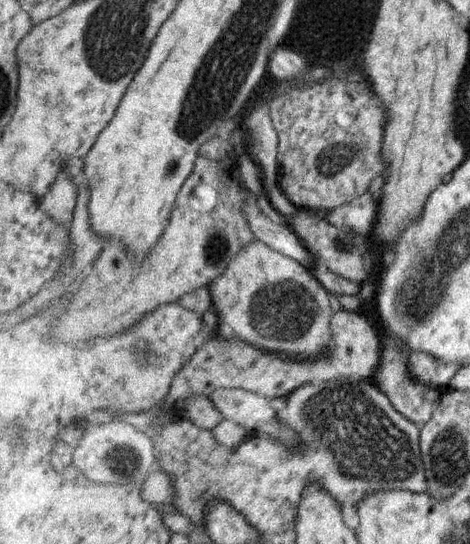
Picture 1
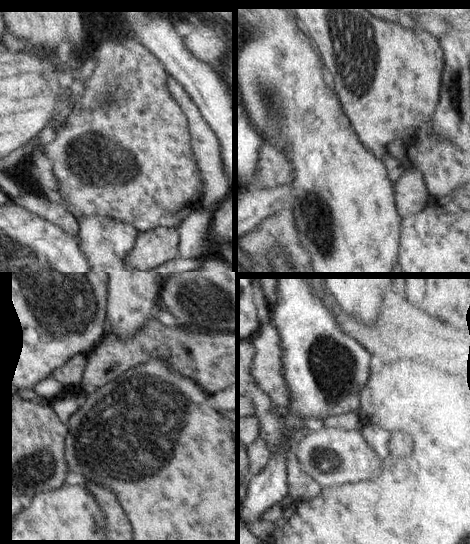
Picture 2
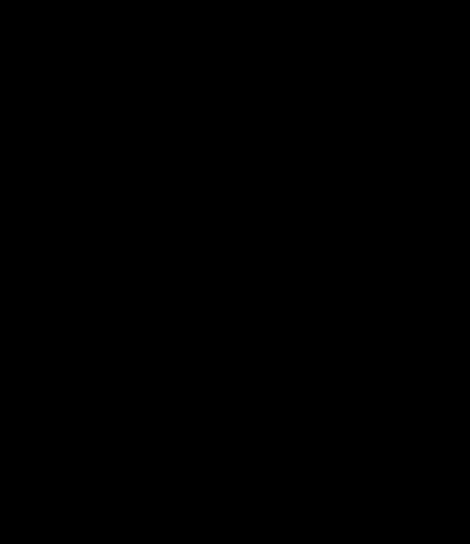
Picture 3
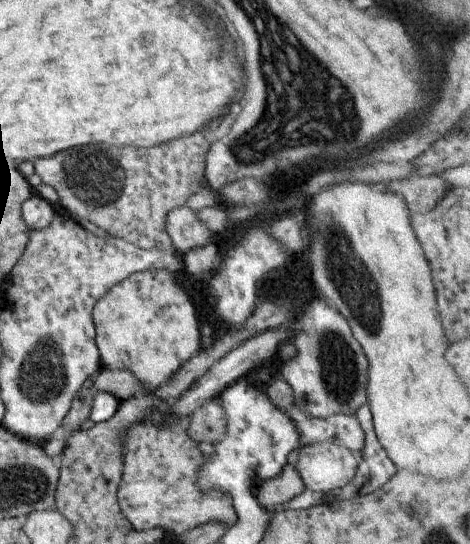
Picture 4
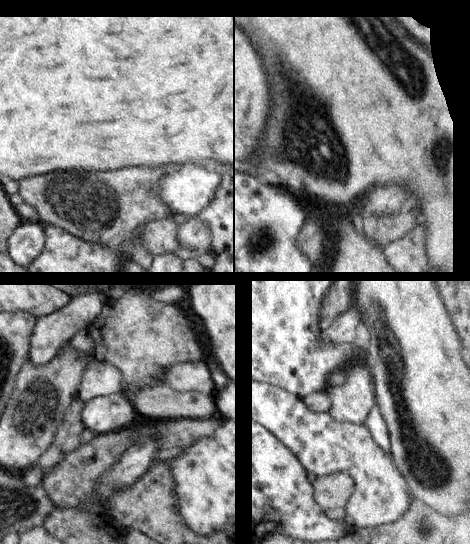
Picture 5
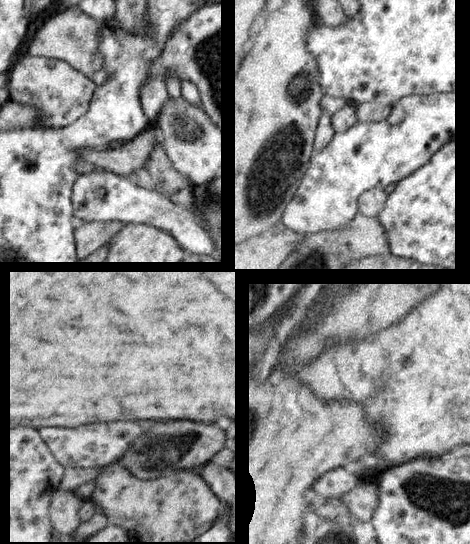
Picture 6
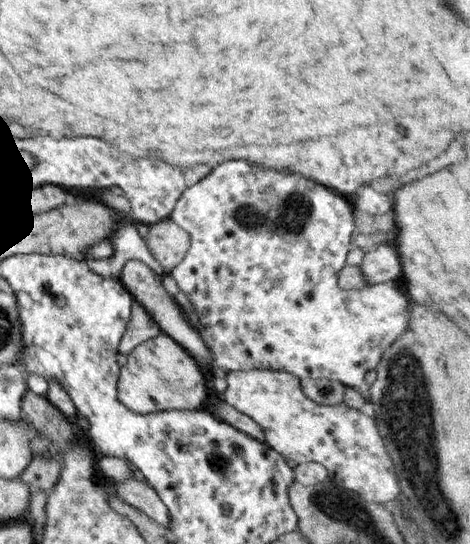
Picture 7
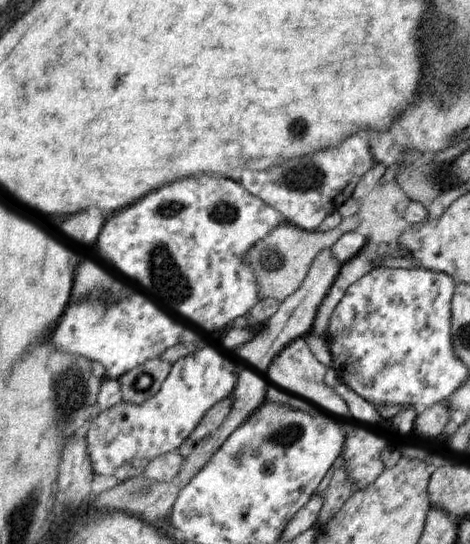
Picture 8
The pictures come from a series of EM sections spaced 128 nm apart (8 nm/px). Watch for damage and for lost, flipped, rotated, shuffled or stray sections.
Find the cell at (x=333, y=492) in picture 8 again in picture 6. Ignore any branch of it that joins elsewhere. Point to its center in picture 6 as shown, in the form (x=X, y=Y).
(x=92, y=235)

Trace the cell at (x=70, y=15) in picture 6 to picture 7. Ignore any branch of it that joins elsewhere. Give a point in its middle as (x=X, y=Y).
(x=142, y=327)

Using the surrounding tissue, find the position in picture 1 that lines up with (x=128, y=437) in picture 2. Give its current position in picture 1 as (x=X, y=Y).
(x=353, y=441)

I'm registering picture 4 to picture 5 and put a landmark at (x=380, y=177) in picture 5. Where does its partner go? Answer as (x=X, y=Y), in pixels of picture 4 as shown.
(x=396, y=163)

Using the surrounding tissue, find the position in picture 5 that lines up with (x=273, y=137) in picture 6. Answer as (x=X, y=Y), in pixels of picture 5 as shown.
(x=427, y=425)

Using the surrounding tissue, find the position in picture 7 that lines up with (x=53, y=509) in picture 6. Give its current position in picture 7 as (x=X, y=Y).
(x=187, y=247)

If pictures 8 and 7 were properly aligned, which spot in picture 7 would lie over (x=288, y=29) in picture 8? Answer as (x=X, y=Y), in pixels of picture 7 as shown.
(x=181, y=25)

